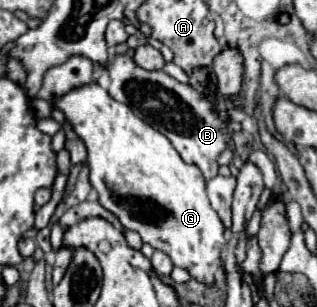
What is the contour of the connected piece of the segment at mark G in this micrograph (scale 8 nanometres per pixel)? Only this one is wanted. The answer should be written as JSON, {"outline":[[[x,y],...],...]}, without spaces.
{"outline":[[[98,83],[72,89],[64,97],[56,99],[54,105],[66,113],[66,121],[88,147],[86,163],[90,167],[90,183],[100,195],[100,205],[112,211],[126,229],[140,233],[144,243],[164,251],[172,263],[186,269],[192,279],[200,283],[214,283],[216,271],[222,269],[220,249],[226,243],[226,227],[208,203],[202,171],[196,165],[186,165],[160,131],[138,119],[128,105],[114,101]]]}

